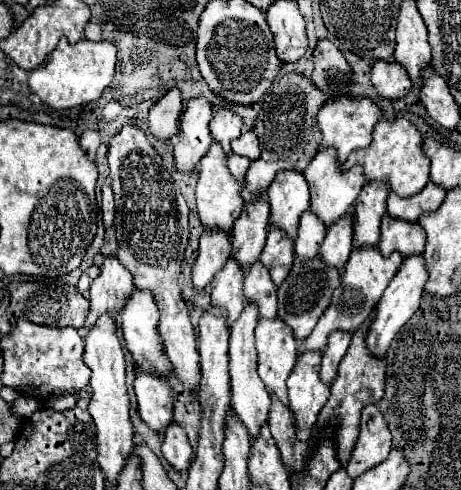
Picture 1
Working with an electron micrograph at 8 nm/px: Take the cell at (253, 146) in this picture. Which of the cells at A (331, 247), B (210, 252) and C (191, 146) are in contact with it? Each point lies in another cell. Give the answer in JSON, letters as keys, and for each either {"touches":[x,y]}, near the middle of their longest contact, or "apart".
{"A":"apart","B":"apart","C":"apart"}

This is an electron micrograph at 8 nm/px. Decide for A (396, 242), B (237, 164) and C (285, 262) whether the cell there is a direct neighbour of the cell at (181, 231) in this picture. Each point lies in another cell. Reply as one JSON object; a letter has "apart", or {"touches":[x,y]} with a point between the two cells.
{"A":"apart","B":"apart","C":"apart"}

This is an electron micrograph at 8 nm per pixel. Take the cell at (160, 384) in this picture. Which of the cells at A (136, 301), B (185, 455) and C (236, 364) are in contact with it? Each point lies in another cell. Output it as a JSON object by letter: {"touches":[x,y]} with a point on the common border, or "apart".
{"A":{"touches":[152,373]},"B":{"touches":[166,426]},"C":"apart"}

